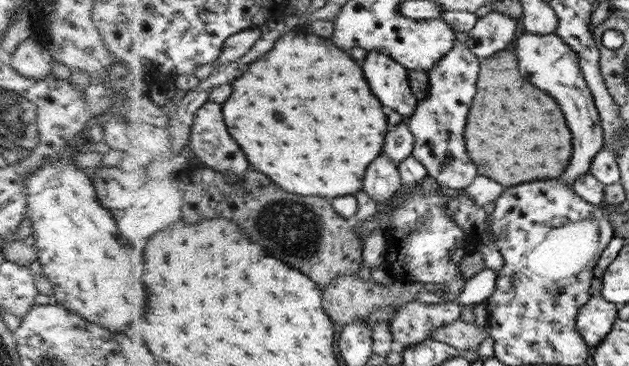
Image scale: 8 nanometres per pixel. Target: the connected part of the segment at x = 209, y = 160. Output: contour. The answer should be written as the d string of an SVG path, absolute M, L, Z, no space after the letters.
M212 102L206 103L202 109L198 110L195 121L190 146L192 146L200 161L222 174L234 174L234 176L240 177L240 183L232 184L244 185L244 183L247 183L246 171L250 169L250 161L248 161L244 149L238 145L238 141L230 133L225 121L224 105Z

